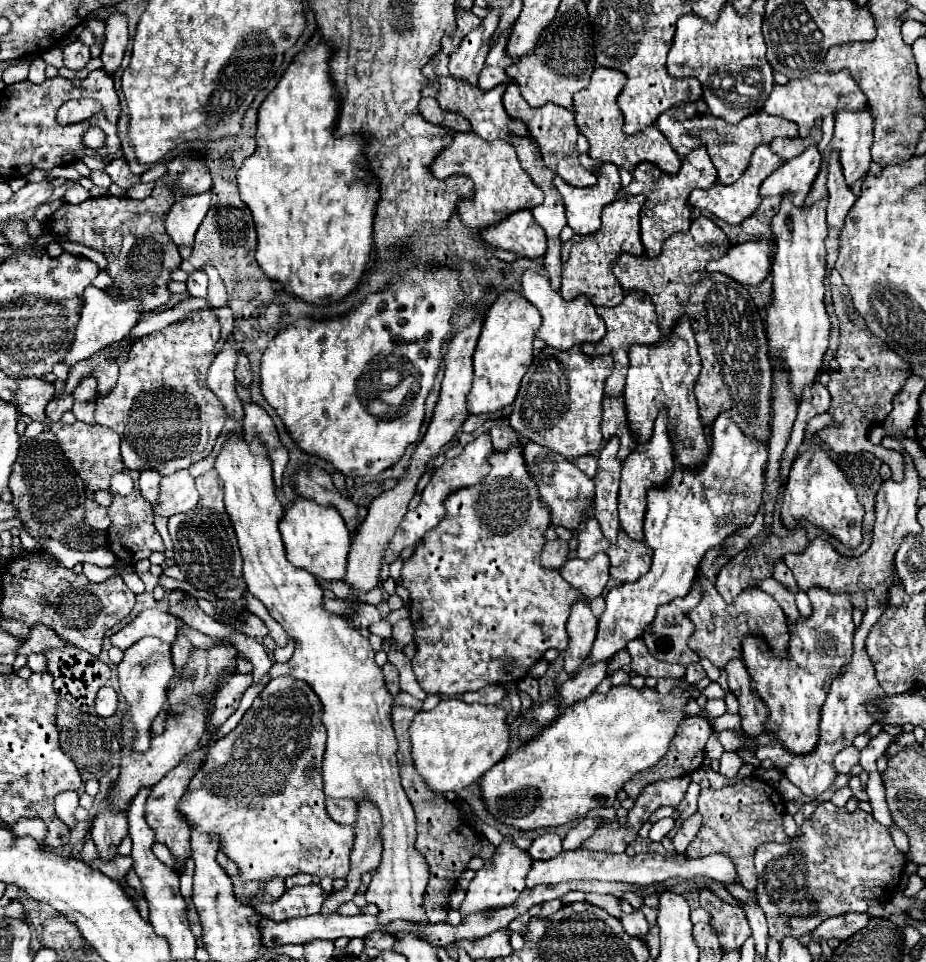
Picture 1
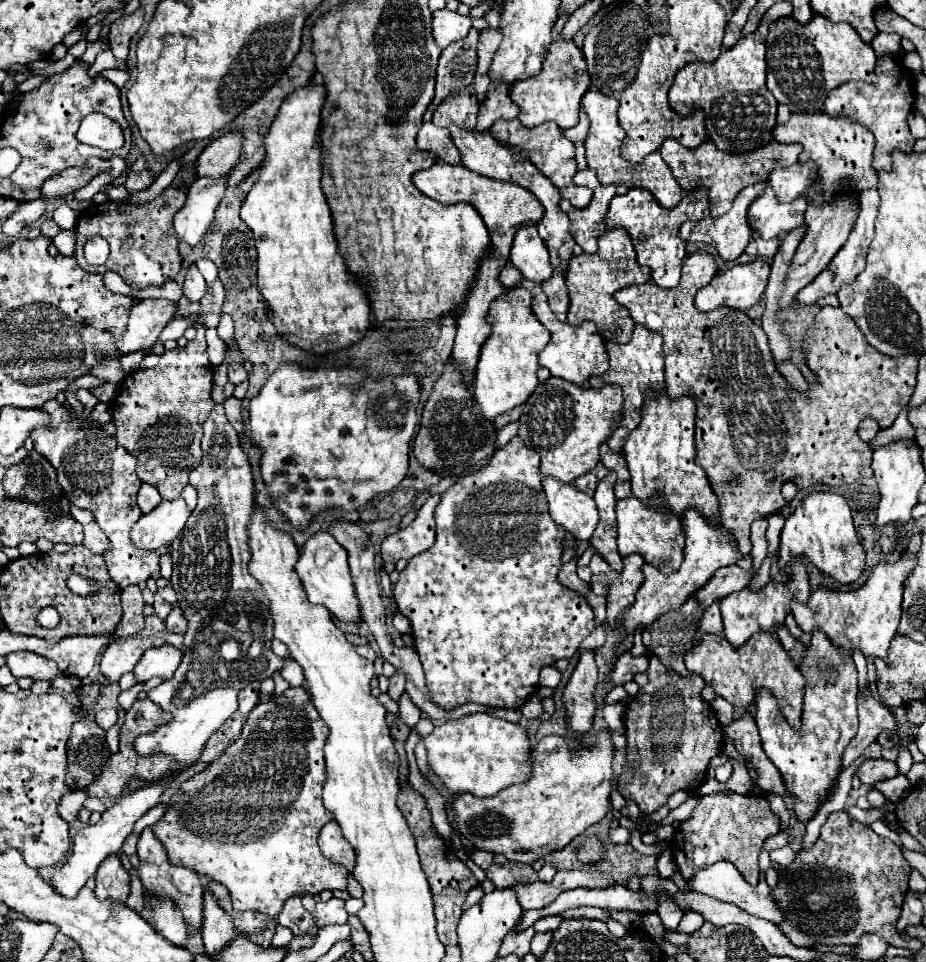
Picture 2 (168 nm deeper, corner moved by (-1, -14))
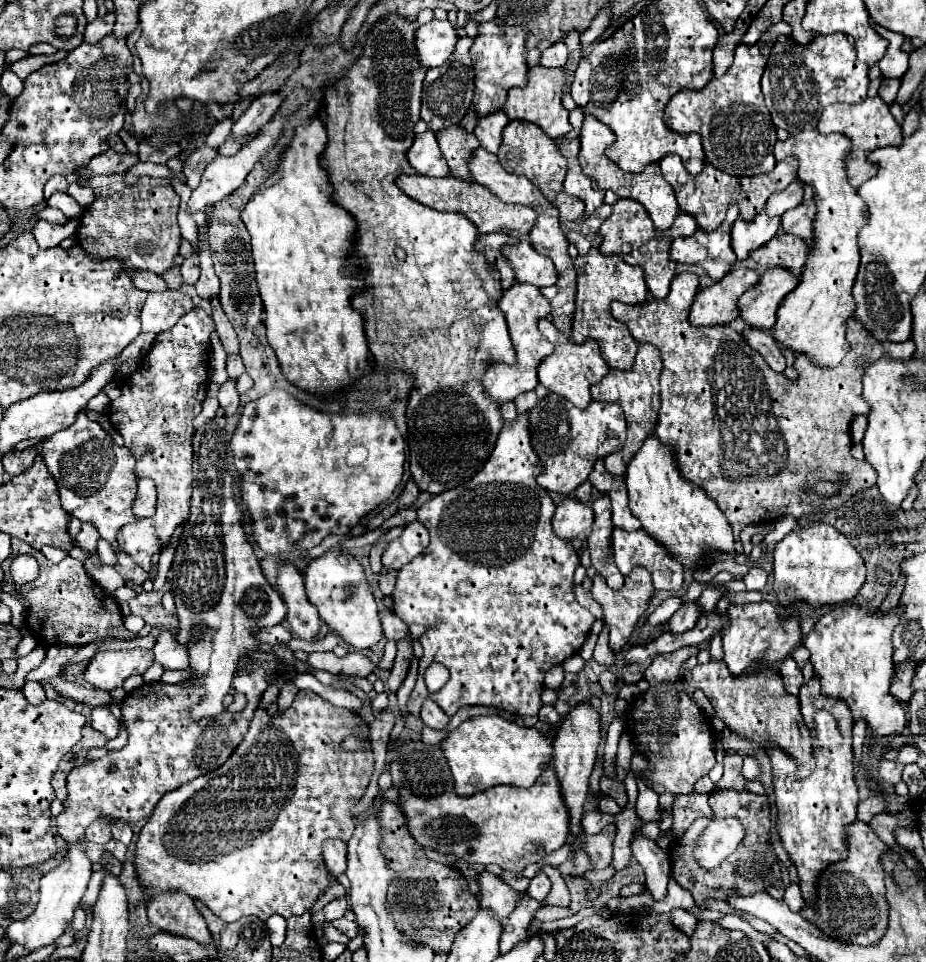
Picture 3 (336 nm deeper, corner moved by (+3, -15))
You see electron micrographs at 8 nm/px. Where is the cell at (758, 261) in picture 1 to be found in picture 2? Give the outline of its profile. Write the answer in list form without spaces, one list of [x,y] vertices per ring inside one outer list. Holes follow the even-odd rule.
[[[765,260],[735,264],[729,270],[717,274],[697,292],[695,306],[701,312],[709,312],[719,306],[749,310],[761,300],[769,280],[769,270],[771,266]]]

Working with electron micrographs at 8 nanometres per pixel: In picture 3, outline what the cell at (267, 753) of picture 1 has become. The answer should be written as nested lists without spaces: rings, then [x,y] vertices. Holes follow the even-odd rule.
[[[301,689],[297,693],[293,705],[285,713],[269,715],[267,711],[257,709],[243,743],[233,751],[231,759],[227,759],[227,763],[223,767],[215,769],[211,775],[197,777],[197,779],[181,785],[179,789],[169,791],[155,807],[151,819],[143,825],[139,839],[137,839],[137,849],[135,849],[135,869],[137,869],[139,883],[147,893],[145,899],[149,901],[153,895],[157,895],[157,891],[181,891],[195,901],[203,901],[225,923],[233,923],[247,915],[257,915],[259,919],[267,921],[275,913],[289,919],[291,915],[303,915],[307,909],[311,909],[313,903],[317,901],[317,897],[329,885],[329,881],[327,881],[329,871],[323,863],[321,847],[327,839],[341,839],[347,842],[352,837],[355,825],[349,811],[363,797],[363,793],[369,785],[369,779],[373,775],[375,761],[371,747],[367,747],[365,751],[345,751],[343,749],[343,741],[357,731],[357,725],[359,725],[359,721],[355,717],[355,713],[351,713],[349,709],[343,709],[343,707],[333,707],[329,701],[325,701],[323,697],[319,697],[317,693],[313,693],[309,689]]]

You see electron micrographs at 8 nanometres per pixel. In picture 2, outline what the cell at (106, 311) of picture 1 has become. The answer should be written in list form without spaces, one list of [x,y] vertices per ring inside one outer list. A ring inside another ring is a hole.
[[[143,300],[129,312],[129,322],[121,334],[113,334],[119,356],[149,350],[163,326],[175,316],[177,304],[169,300]]]

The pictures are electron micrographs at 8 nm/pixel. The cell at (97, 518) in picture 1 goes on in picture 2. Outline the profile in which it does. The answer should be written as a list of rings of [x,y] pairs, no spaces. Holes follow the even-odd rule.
[[[87,524],[85,526],[85,540],[83,544],[87,544],[91,548],[91,552],[95,554],[105,554],[109,542],[107,542],[107,536],[103,534],[103,530],[97,526],[97,524]]]

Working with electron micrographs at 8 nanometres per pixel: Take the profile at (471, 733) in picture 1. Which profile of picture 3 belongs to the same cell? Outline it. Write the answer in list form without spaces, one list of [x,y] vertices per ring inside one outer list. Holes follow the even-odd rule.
[[[485,715],[485,717],[475,717],[459,725],[459,729],[451,731],[447,739],[441,741],[441,749],[447,755],[453,779],[455,779],[455,789],[459,795],[473,795],[497,785],[513,785],[513,787],[531,787],[537,777],[543,773],[543,767],[553,765],[553,747],[551,741],[537,731],[535,727],[521,727],[513,721],[507,721],[499,715]]]

